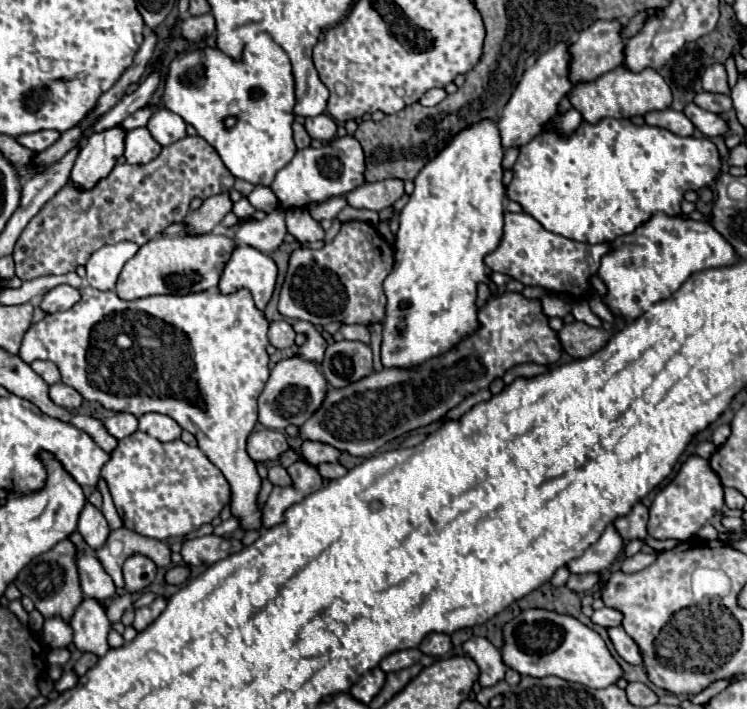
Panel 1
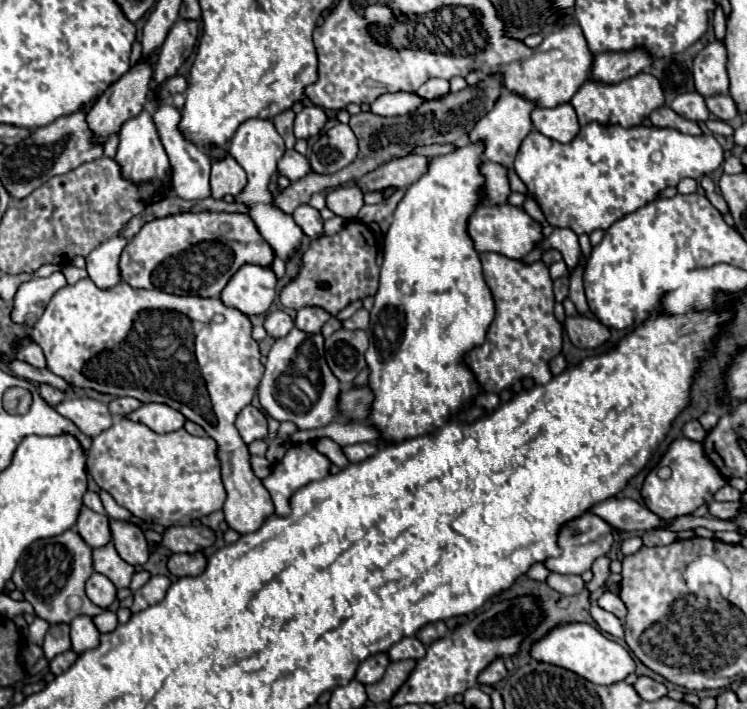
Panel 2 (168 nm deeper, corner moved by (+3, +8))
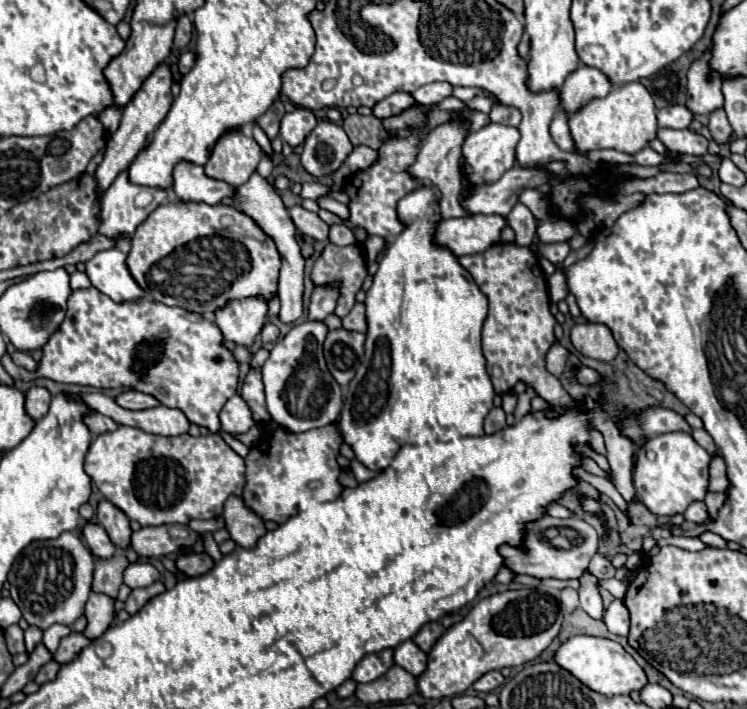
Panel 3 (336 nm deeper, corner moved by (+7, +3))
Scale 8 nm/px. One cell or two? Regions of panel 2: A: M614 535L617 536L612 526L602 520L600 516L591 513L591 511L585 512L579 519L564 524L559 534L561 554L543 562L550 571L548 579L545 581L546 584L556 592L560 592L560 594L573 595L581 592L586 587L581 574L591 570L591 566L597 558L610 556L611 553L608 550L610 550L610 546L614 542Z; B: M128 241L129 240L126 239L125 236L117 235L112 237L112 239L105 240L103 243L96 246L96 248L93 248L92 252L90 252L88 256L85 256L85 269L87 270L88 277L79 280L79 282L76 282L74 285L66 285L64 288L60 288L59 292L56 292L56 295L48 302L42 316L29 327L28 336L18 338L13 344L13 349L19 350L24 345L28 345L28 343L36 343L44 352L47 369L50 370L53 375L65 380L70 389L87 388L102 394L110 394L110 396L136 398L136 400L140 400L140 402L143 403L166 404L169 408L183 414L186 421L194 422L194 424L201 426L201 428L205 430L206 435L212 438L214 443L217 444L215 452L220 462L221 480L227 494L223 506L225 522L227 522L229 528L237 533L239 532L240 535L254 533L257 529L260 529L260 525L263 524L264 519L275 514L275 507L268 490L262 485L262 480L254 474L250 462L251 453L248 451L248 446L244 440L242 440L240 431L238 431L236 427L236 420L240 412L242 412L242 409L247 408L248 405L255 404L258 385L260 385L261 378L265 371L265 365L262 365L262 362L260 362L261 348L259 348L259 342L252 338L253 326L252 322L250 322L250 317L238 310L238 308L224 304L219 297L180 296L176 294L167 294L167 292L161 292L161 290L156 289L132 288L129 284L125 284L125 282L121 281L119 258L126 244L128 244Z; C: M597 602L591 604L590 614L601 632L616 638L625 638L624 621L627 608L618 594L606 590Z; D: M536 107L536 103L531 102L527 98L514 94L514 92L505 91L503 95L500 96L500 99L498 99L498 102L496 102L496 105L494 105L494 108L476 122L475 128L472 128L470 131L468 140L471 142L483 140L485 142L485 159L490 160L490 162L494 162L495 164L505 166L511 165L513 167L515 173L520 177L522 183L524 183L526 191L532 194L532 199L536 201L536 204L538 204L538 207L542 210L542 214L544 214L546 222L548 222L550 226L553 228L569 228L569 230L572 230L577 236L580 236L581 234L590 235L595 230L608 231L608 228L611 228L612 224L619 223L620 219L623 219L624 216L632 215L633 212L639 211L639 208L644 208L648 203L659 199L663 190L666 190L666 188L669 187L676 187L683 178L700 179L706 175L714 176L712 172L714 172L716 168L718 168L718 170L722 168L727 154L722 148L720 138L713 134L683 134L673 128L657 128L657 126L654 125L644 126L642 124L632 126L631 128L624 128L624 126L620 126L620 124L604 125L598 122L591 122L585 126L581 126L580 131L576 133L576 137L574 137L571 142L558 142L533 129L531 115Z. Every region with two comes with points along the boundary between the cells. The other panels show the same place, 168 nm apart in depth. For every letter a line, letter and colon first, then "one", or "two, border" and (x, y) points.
A: two, border (550, 573), (565, 574), (580, 575)
B: two, border (88, 277), (99, 287), (103, 288), (112, 287), (121, 281)
C: two, border (595, 602), (600, 607), (613, 613), (623, 622)
D: two, border (532, 128), (519, 145), (512, 165)

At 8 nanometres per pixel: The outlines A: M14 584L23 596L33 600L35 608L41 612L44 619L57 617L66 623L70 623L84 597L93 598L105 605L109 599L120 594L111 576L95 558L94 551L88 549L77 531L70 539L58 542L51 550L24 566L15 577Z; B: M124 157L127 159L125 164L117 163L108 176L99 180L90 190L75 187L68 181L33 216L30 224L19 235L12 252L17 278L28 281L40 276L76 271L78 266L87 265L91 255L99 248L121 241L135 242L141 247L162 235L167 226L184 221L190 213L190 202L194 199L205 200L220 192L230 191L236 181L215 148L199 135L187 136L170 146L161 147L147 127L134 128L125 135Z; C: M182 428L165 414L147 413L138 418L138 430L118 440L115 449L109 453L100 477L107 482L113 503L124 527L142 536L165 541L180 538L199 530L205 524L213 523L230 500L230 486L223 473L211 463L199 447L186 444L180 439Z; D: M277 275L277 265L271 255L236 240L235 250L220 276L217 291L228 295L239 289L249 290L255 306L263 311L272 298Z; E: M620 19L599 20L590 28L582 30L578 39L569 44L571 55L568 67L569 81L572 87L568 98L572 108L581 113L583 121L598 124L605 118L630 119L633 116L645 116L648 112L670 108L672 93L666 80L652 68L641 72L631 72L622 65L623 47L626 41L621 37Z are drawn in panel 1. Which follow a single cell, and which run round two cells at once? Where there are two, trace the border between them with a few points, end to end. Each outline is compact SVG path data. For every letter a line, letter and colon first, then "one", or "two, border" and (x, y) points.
A: two, border (70, 538), (70, 541), (77, 550), (75, 563), (80, 588), (84, 596)
B: two, border (162, 147), (159, 153), (147, 163), (126, 163)
C: two, border (138, 430), (144, 431), (161, 441), (179, 439)
D: one
E: two, border (621, 65), (603, 72), (594, 80), (584, 80), (572, 85)

